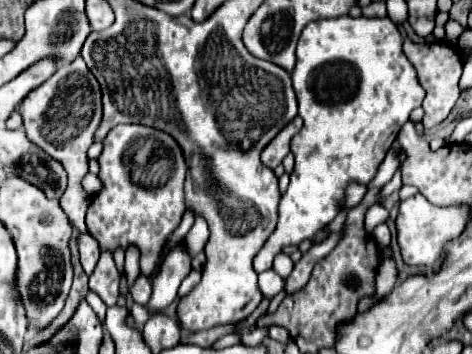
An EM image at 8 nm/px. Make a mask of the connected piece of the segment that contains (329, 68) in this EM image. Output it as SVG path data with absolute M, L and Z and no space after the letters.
M342 16L334 20L316 20L302 30L296 58L292 84L298 98L298 114L302 116L304 126L290 142L296 166L290 174L290 186L278 204L278 224L254 258L256 272L270 270L272 258L280 250L312 238L320 228L336 218L340 208L338 190L348 182L368 184L374 178L380 162L396 140L400 126L410 120L412 110L422 104L426 94L416 78L414 66L402 52L402 34L390 18Z

